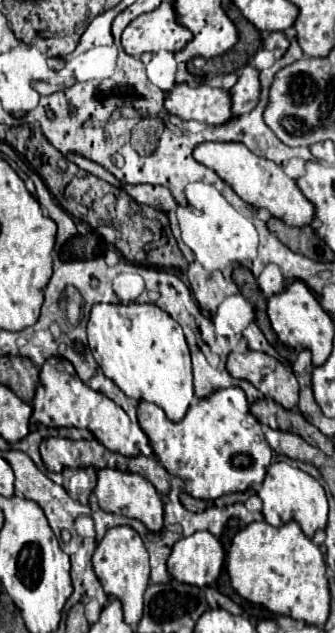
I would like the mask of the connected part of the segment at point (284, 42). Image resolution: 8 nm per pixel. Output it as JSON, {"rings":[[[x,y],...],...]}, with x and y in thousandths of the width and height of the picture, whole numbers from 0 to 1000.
{"rings":[[[812,51],[812,54],[800,54],[800,57],[788,60],[788,76],[806,79],[806,82],[818,82],[824,92],[842,92],[842,88],[854,85],[860,73],[866,73],[866,66],[860,66],[860,60],[848,57],[848,51]]]}

